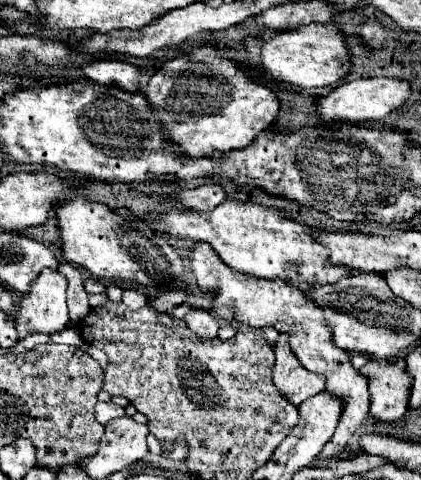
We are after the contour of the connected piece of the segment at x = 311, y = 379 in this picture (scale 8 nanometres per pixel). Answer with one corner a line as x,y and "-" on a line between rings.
285,333
279,335
279,339
273,345
275,349
275,367
273,367
273,381
277,389
293,403
299,405
307,397
313,397
315,393
325,389
325,377
319,373
307,371
291,353
289,349
289,337

